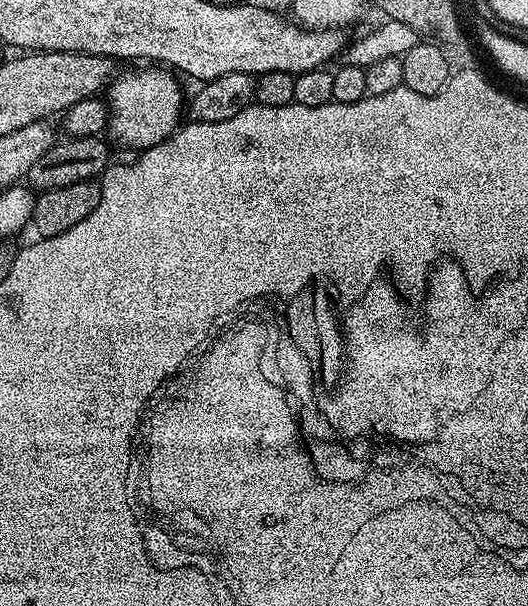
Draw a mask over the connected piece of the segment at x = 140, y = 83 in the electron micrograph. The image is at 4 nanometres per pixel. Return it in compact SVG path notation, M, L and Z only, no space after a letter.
M171 70L159 71L163 72L120 71L112 79L105 92L110 116L109 136L112 141L115 139L117 143L134 150L152 148L157 146L157 142L172 136L175 129L180 127L184 119L183 112L185 116L185 96L183 100L180 77Z

